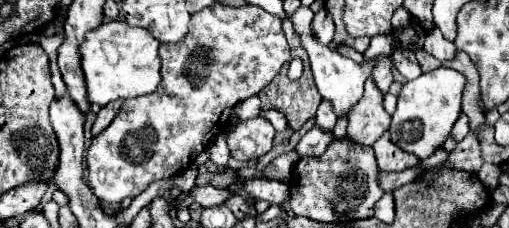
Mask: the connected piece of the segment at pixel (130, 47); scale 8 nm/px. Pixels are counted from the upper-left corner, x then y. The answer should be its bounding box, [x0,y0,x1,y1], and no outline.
[80,20,160,106]

